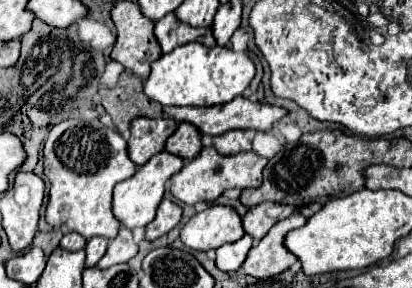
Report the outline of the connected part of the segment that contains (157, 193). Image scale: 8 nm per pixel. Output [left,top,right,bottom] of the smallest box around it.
[113,150,185,228]

